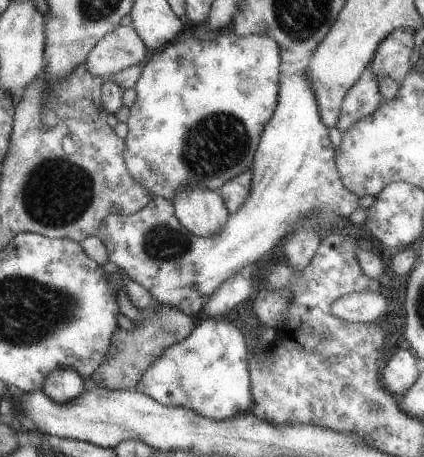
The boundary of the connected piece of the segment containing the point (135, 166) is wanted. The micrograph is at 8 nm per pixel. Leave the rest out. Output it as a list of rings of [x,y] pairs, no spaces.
[[[187,28],[178,34],[176,40],[168,42],[164,48],[160,48],[151,52],[148,60],[143,64],[142,74],[140,80],[133,87],[136,91],[136,102],[130,108],[130,116],[128,118],[128,136],[125,139],[126,168],[132,174],[132,178],[142,184],[152,197],[160,196],[161,198],[168,198],[172,201],[176,190],[180,186],[200,186],[200,188],[210,188],[210,190],[218,190],[224,182],[228,182],[230,178],[242,174],[244,170],[249,170],[252,166],[252,158],[256,152],[260,134],[264,130],[264,126],[268,120],[273,116],[275,107],[277,106],[279,94],[279,67],[281,65],[281,55],[278,44],[266,36],[266,34],[246,34],[246,36],[239,36],[230,29],[226,34],[216,33],[210,41],[205,41],[196,38],[191,29]]]

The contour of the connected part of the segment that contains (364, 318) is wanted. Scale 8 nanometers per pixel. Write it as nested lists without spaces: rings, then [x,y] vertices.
[[[362,290],[336,298],[330,304],[330,314],[348,322],[373,323],[388,312],[388,306],[380,290]]]

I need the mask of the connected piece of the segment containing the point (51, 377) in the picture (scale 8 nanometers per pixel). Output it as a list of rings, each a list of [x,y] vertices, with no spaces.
[[[56,368],[52,370],[42,384],[42,391],[54,402],[68,402],[78,398],[84,392],[85,384],[82,376],[74,368]]]

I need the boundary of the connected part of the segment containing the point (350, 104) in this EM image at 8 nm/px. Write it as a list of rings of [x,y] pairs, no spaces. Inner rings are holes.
[[[359,79],[344,96],[342,106],[340,106],[340,120],[336,124],[336,128],[340,132],[346,131],[350,126],[354,126],[356,122],[368,118],[370,114],[374,114],[383,104],[380,98],[378,81]]]

